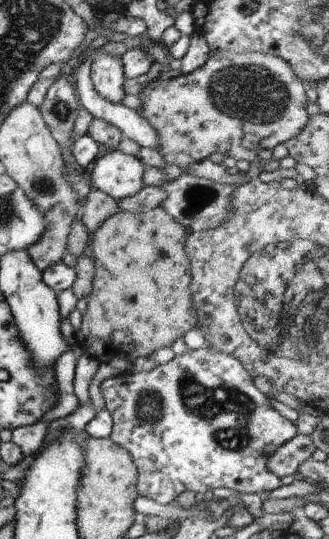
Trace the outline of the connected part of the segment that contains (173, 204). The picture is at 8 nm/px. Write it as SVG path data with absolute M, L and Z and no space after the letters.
M180 174L176 179L164 185L168 197L160 207L190 233L211 230L223 224L231 215L231 194L240 185L224 185L208 178L199 178L190 174Z

